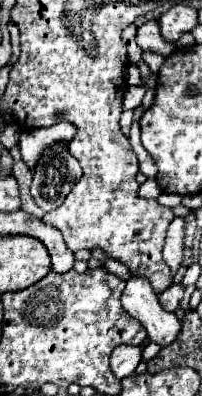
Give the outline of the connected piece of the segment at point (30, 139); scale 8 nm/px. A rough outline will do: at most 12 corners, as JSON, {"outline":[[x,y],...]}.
{"outline":[[71,122],[49,128],[21,130],[21,156],[31,156],[31,166],[61,138],[77,134]]}

